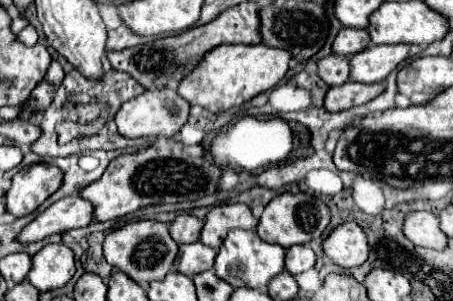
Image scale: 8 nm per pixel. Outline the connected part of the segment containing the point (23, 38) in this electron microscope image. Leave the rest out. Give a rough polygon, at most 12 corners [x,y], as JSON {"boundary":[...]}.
{"boundary":[[28,25],[16,38],[27,46],[38,40],[34,26]]}

